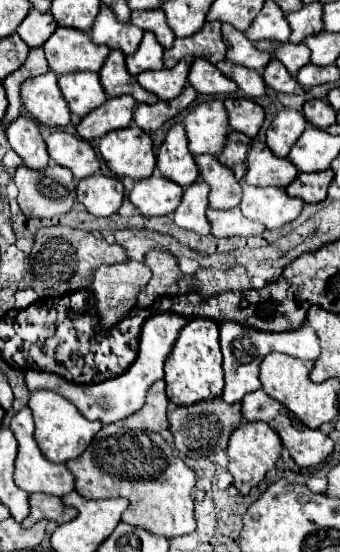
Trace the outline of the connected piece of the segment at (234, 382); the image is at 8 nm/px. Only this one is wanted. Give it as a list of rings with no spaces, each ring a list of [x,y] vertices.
[[[223,322],[221,328],[221,352],[223,352],[223,370],[225,370],[225,390],[223,390],[223,400],[227,404],[237,404],[241,398],[249,392],[255,392],[261,388],[259,382],[259,364],[263,358],[271,352],[283,352],[301,360],[317,360],[321,354],[319,340],[313,334],[313,328],[307,326],[307,322],[293,330],[293,332],[257,332],[243,328],[237,322]]]

